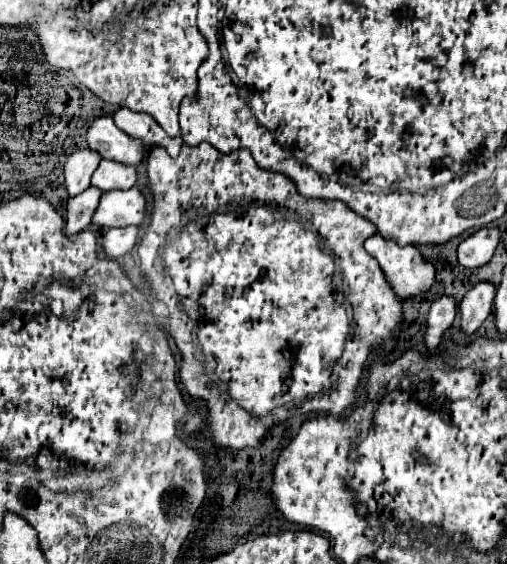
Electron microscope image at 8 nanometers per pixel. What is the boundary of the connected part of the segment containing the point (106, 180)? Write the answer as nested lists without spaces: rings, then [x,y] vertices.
[[[100,161],[98,169],[92,175],[92,187],[98,187],[102,193],[112,189],[130,189],[136,183],[136,167],[116,165],[116,161]]]

